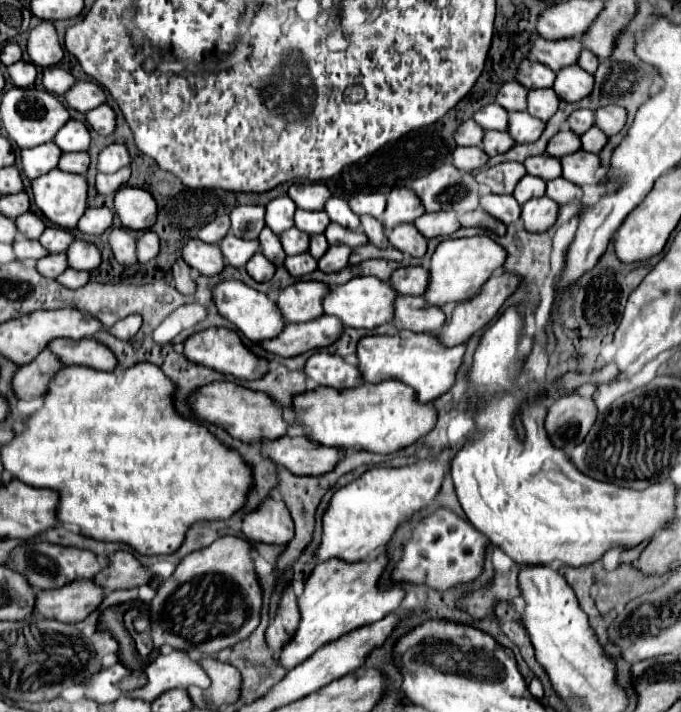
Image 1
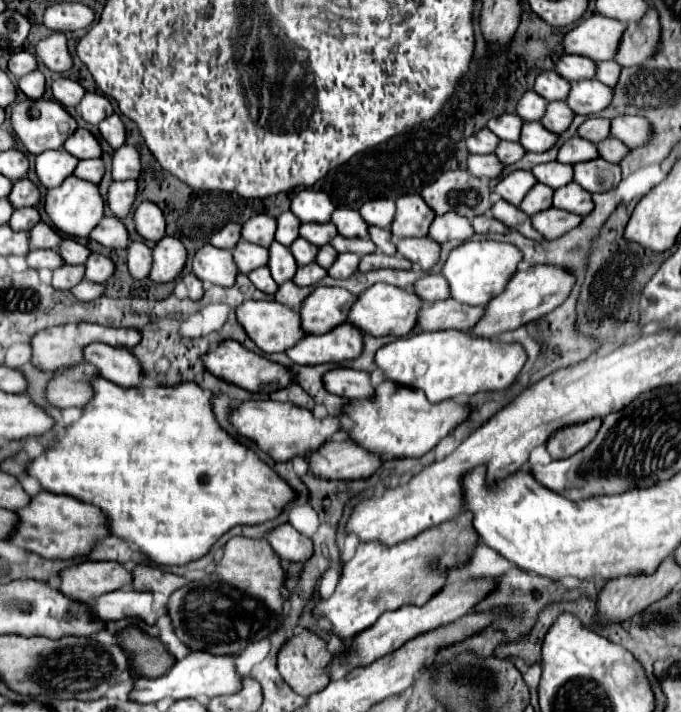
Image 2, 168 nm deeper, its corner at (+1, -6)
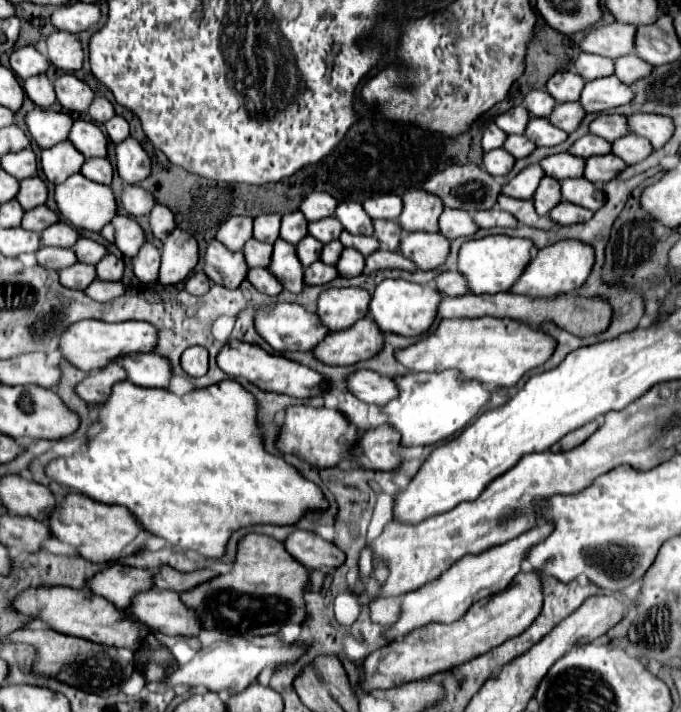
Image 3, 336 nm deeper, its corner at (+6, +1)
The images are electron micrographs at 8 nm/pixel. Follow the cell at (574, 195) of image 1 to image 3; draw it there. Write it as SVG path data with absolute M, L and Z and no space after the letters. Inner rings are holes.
M585 178L561 180L561 194L563 194L563 200L569 200L593 212L601 208L601 204L605 204L605 192Z

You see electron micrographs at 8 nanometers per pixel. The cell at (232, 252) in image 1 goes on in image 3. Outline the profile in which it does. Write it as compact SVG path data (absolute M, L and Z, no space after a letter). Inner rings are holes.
M251 238L245 248L243 248L243 254L245 254L245 260L249 264L249 268L255 268L255 266L261 266L261 268L269 268L269 256L273 252L273 246L271 244L265 244L265 242L259 242L255 238Z

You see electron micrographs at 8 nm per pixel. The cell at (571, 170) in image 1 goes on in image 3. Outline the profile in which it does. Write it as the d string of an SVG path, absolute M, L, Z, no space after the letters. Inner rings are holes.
M615 154L591 156L591 158L587 158L585 178L593 184L605 184L605 182L617 178L617 174L623 172L625 168L627 168L627 164Z

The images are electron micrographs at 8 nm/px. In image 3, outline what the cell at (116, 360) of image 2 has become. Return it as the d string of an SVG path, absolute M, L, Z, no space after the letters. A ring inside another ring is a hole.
M151 352L151 354L129 354L121 360L121 366L127 370L127 378L137 386L149 388L169 388L173 368L169 360Z

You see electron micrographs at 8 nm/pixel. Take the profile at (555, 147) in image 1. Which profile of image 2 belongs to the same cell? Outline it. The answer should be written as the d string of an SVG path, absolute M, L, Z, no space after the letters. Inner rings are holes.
M578 135L570 137L558 151L558 161L568 163L568 165L576 165L576 163L590 161L590 159L596 159L596 157L598 157L596 145L578 137Z

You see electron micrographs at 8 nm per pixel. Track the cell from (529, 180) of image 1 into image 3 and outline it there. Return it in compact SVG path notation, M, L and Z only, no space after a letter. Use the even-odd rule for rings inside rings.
M545 176L541 180L535 196L533 196L537 214L549 214L561 200L563 200L563 196L561 196L561 184L557 180Z

